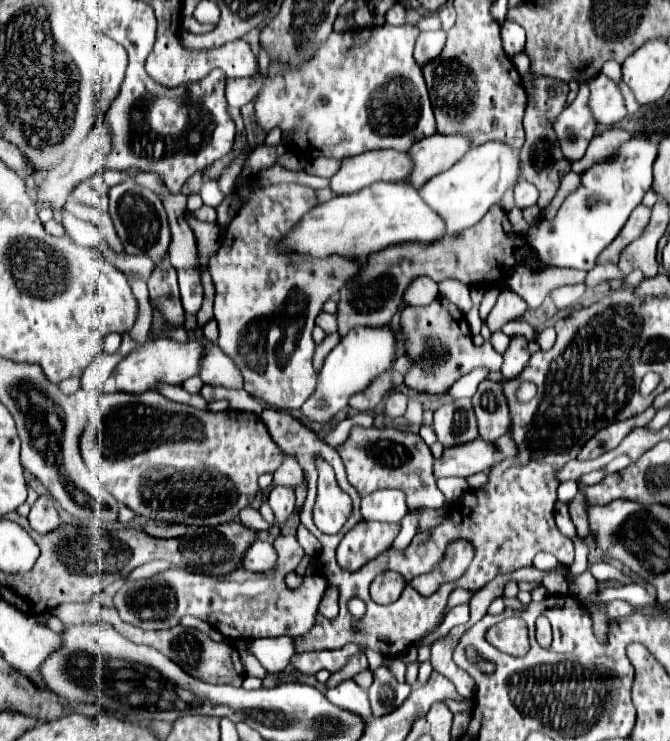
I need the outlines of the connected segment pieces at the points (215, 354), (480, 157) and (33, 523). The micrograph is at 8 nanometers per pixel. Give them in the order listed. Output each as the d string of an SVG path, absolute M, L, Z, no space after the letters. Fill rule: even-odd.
M200 339L200 343L208 347L208 351L204 351L204 359L200 359L200 379L208 385L242 389L242 375L232 359L228 359L228 355L224 355L218 345L206 339Z
M490 141L490 143L484 143L480 147L470 149L464 155L464 159L454 163L448 171L442 171L440 175L436 175L428 183L424 183L420 187L420 197L424 199L424 203L428 203L444 219L446 235L460 235L460 231L466 231L468 227L478 223L492 205L498 205L504 191L508 187L512 187L514 183L518 183L518 179L520 179L520 155L518 155L518 151L510 149L506 143Z
M40 495L38 501L32 505L30 509L30 515L28 515L28 521L30 521L30 527L38 533L48 533L48 531L54 531L60 527L60 517L58 517L58 511L54 507L54 501L48 497L48 495Z

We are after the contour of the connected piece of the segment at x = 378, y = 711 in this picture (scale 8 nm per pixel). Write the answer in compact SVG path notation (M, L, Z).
M386 667L374 671L374 683L368 689L372 715L380 717L392 713L406 701L408 695L410 695L410 685L408 683L400 685Z

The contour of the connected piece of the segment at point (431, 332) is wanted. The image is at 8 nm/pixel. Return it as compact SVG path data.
M440 297L438 301L448 307L446 317L432 317L430 313L402 313L402 329L406 333L404 351L414 361L410 373L406 373L404 377L404 385L418 393L446 393L456 379L470 373L472 369L486 367L500 371L503 363L502 355L490 343L484 343L480 347L472 343L470 327L454 305L450 305L444 297Z

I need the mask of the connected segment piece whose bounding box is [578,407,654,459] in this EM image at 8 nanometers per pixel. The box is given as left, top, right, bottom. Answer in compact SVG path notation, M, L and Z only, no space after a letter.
M650 407L648 411L644 411L642 415L638 415L638 417L634 417L634 419L612 423L610 427L598 431L598 433L582 447L578 459L596 459L596 457L604 455L606 451L614 449L634 427L644 427L652 417L654 417L654 409Z

